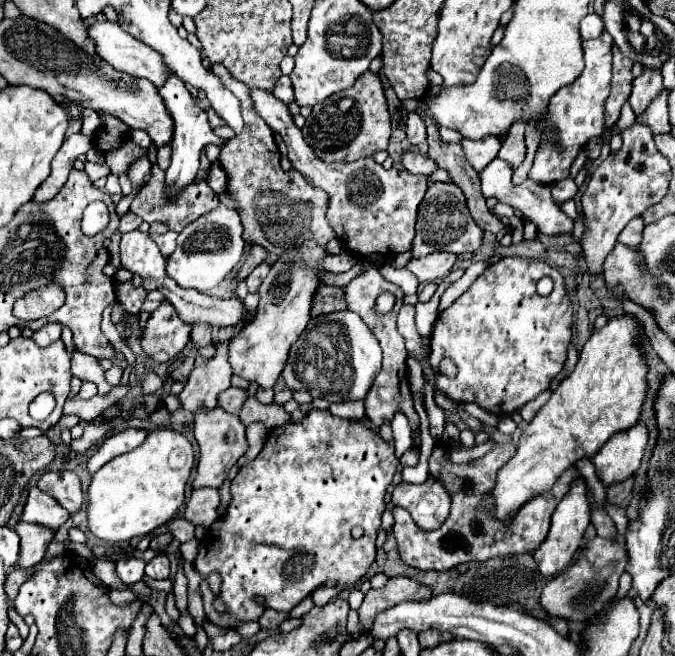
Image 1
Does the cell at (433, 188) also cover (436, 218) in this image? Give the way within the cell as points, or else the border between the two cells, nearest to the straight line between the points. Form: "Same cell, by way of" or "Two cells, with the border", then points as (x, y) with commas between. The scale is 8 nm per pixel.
Same cell, by way of (434, 204)

